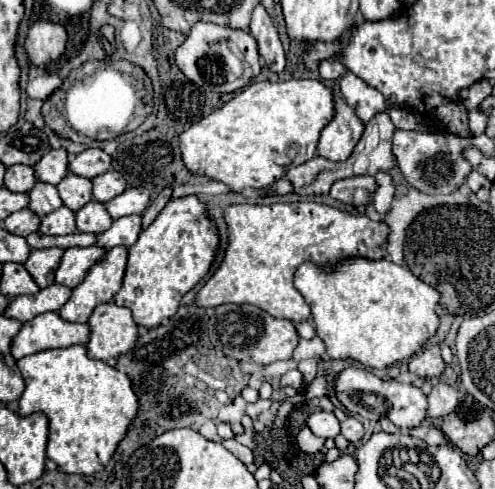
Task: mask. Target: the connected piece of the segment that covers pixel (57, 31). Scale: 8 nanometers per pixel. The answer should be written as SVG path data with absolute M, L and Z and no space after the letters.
M34 22L26 34L24 48L32 66L44 66L58 60L66 46L66 28L52 22Z

